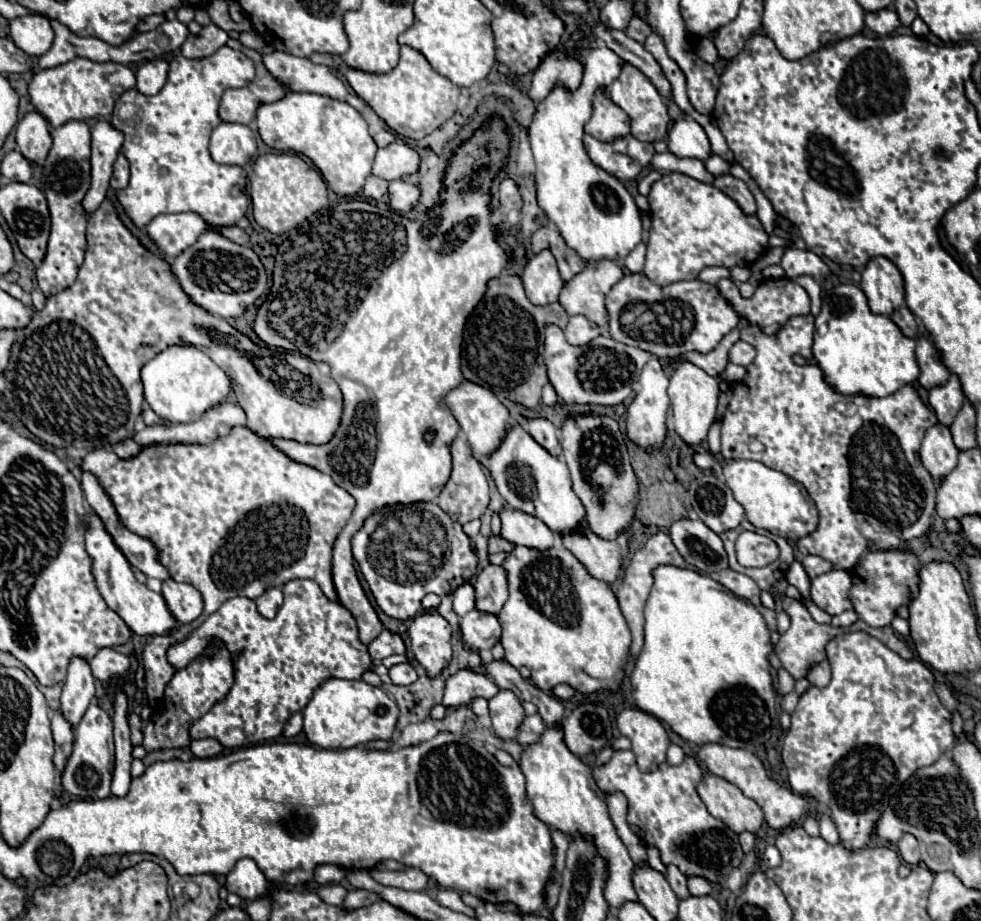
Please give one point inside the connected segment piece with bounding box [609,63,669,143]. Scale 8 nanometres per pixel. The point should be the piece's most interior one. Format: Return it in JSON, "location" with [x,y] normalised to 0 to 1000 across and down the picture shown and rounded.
{"location":[644,99]}

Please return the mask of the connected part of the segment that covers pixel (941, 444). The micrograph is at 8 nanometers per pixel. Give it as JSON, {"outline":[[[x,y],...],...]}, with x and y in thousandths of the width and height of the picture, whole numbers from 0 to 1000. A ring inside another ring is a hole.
{"outline":[[[961,461],[945,466],[939,483],[941,507],[949,514],[951,522],[957,527],[973,507],[976,507],[976,485],[969,477],[969,468]]]}

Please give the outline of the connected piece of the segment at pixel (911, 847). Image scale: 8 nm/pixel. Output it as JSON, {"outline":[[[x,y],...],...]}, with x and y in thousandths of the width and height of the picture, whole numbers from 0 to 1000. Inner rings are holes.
{"outline":[[[923,907],[916,915],[916,928],[920,931],[920,935],[929,941],[937,939],[939,937],[939,931],[937,931],[937,915],[931,907]]]}

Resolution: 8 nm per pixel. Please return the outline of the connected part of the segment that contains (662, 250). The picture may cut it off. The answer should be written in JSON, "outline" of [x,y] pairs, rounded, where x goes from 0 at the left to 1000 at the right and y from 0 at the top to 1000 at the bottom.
{"outline":[[[686,186],[666,199],[660,216],[664,223],[664,249],[655,296],[670,309],[708,303],[710,296],[723,288],[743,292],[749,288],[766,288],[782,270],[782,253],[776,240],[759,233],[753,223],[729,201]]]}

